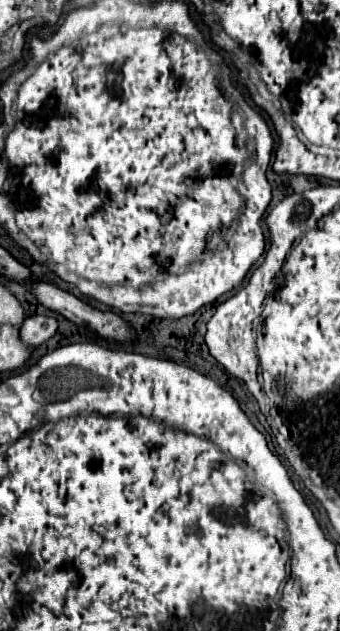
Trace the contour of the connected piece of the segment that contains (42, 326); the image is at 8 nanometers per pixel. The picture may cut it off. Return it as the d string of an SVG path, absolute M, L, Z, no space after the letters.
M32 315L26 317L20 325L20 341L24 345L40 345L44 341L48 341L56 331L56 319L54 317L46 317L46 315Z

